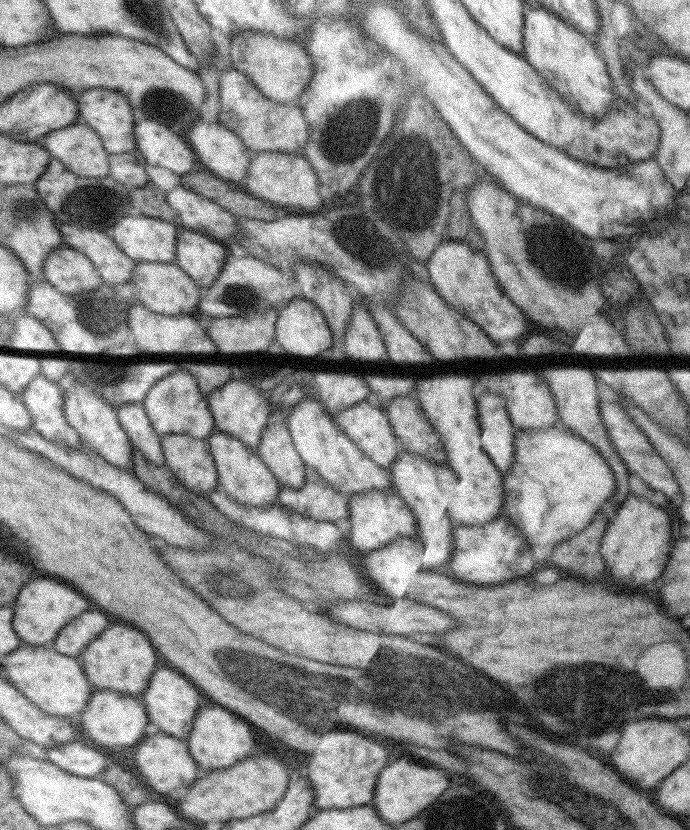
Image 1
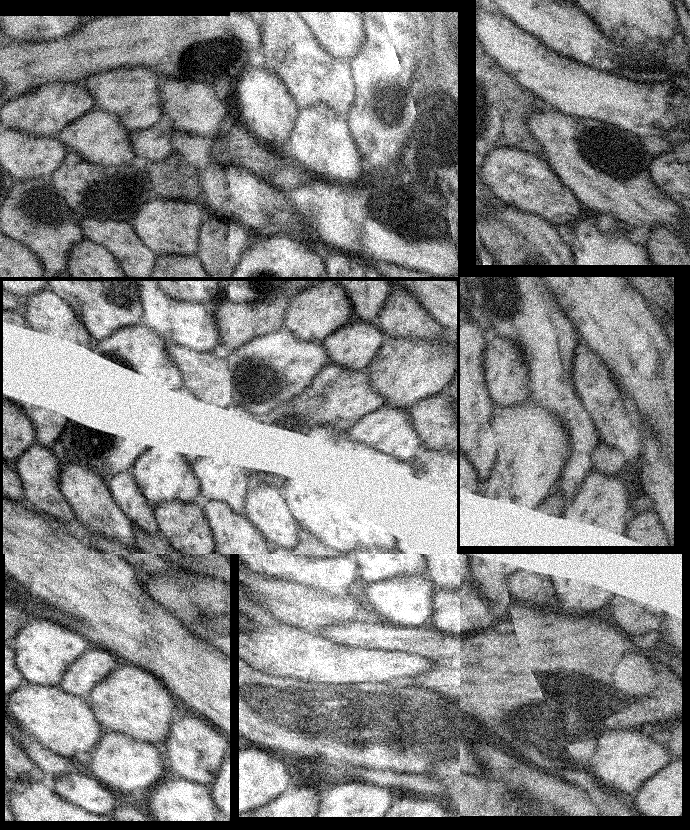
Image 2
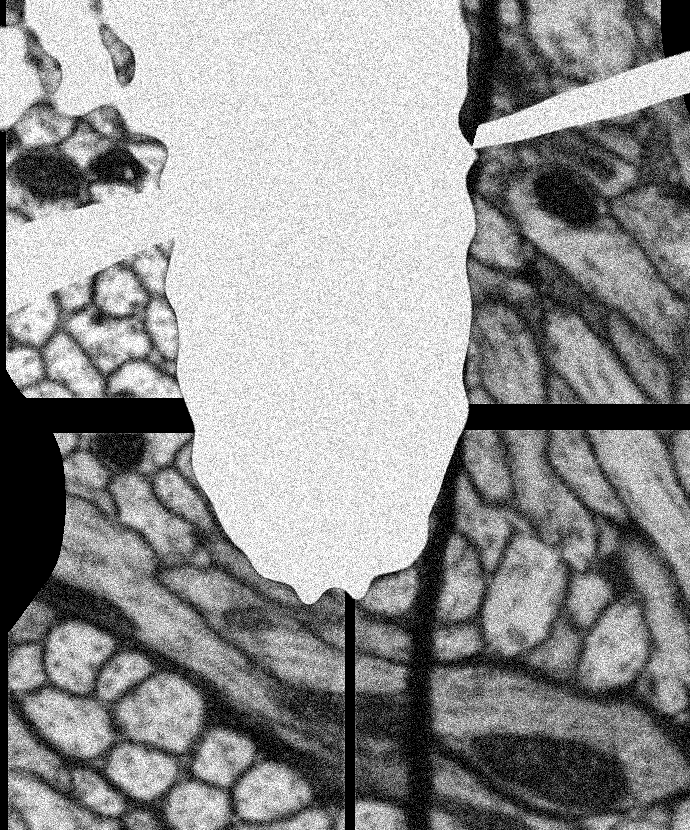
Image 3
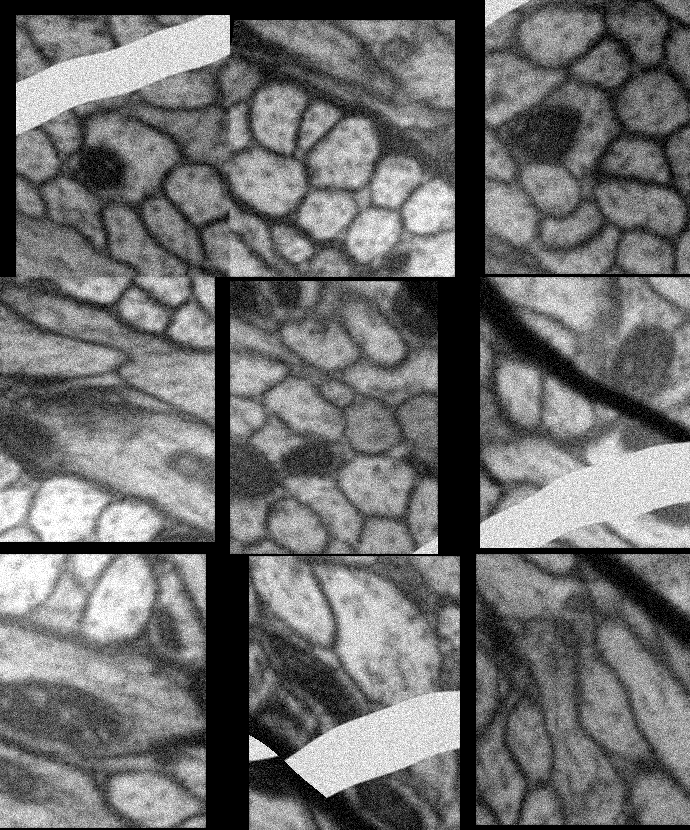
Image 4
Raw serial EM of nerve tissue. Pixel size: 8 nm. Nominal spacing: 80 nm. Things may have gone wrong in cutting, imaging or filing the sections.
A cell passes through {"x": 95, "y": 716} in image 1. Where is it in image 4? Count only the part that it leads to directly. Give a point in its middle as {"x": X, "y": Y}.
{"x": 326, "y": 214}

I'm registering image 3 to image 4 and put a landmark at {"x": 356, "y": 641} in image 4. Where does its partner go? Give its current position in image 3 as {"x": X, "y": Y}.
{"x": 546, "y": 23}

